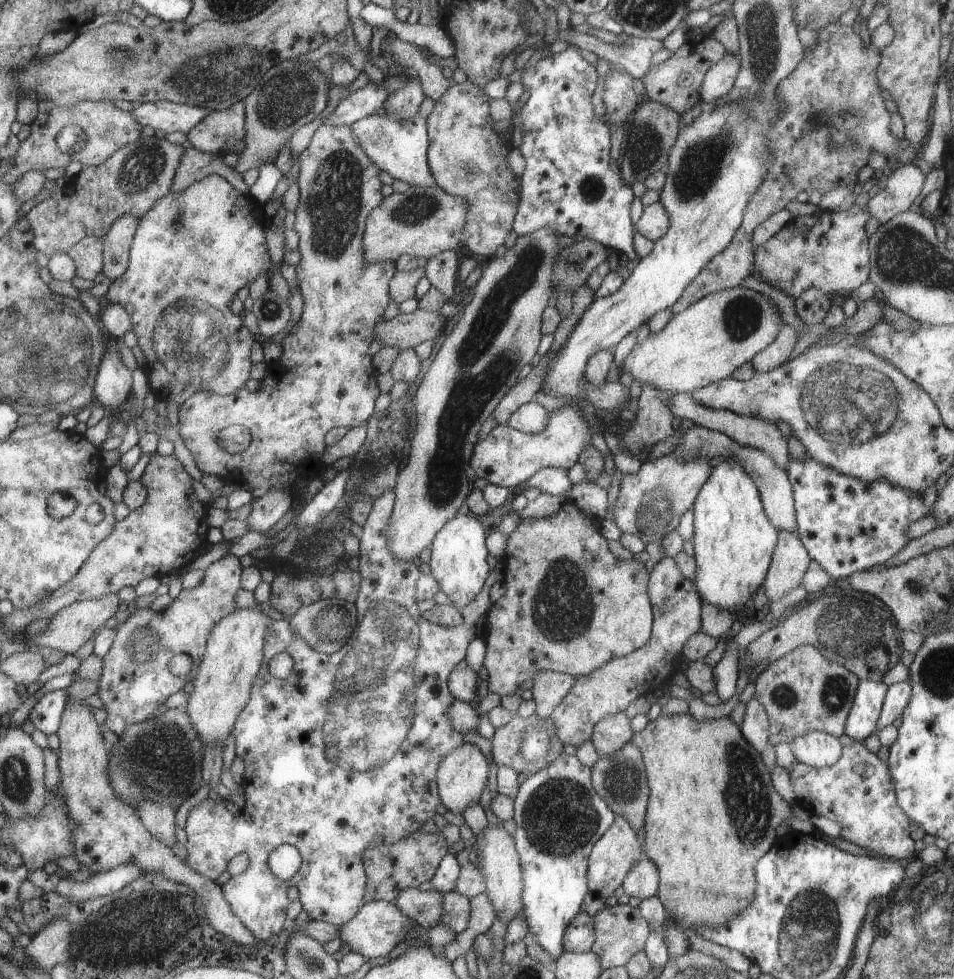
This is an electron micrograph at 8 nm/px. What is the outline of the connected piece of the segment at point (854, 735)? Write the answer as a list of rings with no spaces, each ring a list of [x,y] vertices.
[[[860,682],[847,724],[847,735],[853,741],[864,744],[868,736],[879,730],[879,716],[888,689],[886,683]]]

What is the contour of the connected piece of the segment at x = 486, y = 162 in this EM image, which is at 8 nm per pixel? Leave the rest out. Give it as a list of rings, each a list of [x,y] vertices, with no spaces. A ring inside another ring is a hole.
[[[466,81],[450,87],[428,117],[431,148],[427,150],[428,162],[438,187],[448,194],[470,204],[463,244],[473,257],[494,258],[495,252],[514,228],[515,214],[522,199],[518,190],[522,186],[506,162],[512,148],[506,148],[502,137],[496,134],[490,112],[490,101],[476,83]]]

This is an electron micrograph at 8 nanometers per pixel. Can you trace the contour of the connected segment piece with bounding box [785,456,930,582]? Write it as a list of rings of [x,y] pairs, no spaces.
[[[790,456],[790,460],[787,462],[785,469],[787,470],[793,488],[793,497],[797,510],[798,528],[796,532],[801,538],[803,545],[807,547],[807,550],[811,555],[811,560],[818,562],[818,564],[820,564],[820,566],[822,566],[822,568],[828,572],[833,582],[837,581],[838,579],[850,577],[851,574],[866,571],[866,569],[870,568],[870,566],[876,566],[876,564],[884,564],[890,561],[892,557],[895,557],[896,554],[898,554],[912,540],[908,536],[912,524],[919,521],[921,518],[927,517],[928,512],[930,512],[930,508],[924,504],[924,497],[920,493],[895,485],[888,479],[866,482],[864,479],[842,474],[835,468],[824,466],[824,463],[818,462],[812,457],[808,457],[807,459],[801,461],[798,459],[792,459],[792,456]]]

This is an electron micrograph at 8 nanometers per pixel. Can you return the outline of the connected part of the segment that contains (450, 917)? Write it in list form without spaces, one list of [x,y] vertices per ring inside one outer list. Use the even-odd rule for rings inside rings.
[[[453,890],[443,893],[441,901],[443,913],[439,924],[448,926],[456,935],[466,930],[470,914],[469,898]]]

